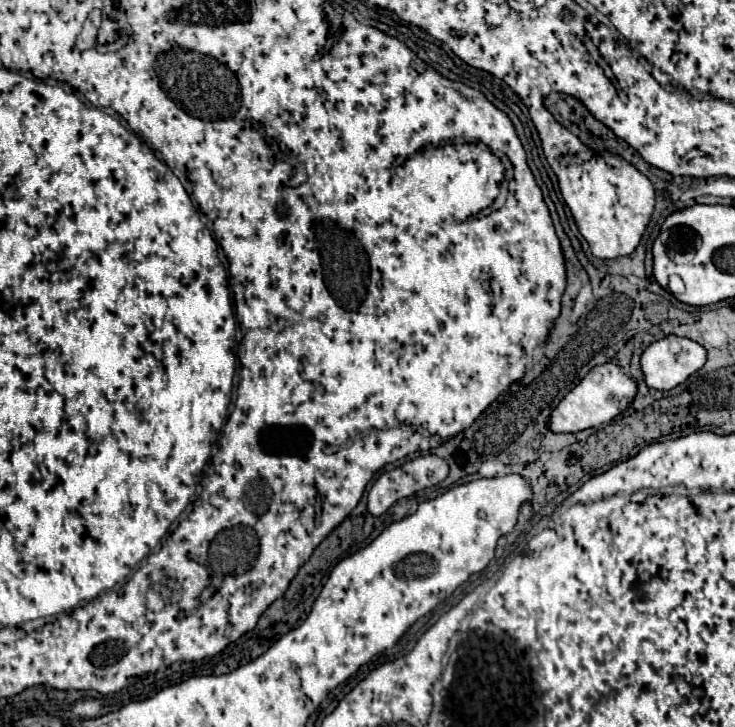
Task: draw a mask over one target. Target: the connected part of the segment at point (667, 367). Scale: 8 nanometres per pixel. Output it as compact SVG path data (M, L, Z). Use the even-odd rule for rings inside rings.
M668 335L642 353L642 371L652 389L668 391L684 383L706 363L706 349L686 337Z

